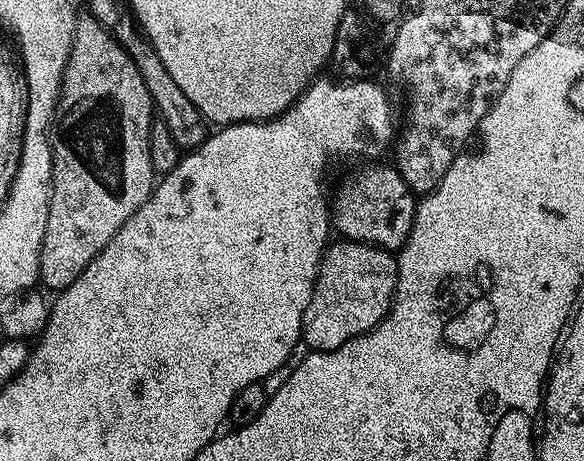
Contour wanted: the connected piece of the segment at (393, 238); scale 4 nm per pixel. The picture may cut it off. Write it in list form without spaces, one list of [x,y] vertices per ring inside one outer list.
[[[369,163],[357,173],[357,181],[345,181],[331,197],[331,225],[346,241],[362,241],[380,249],[399,251],[408,243],[418,198],[392,164]]]

